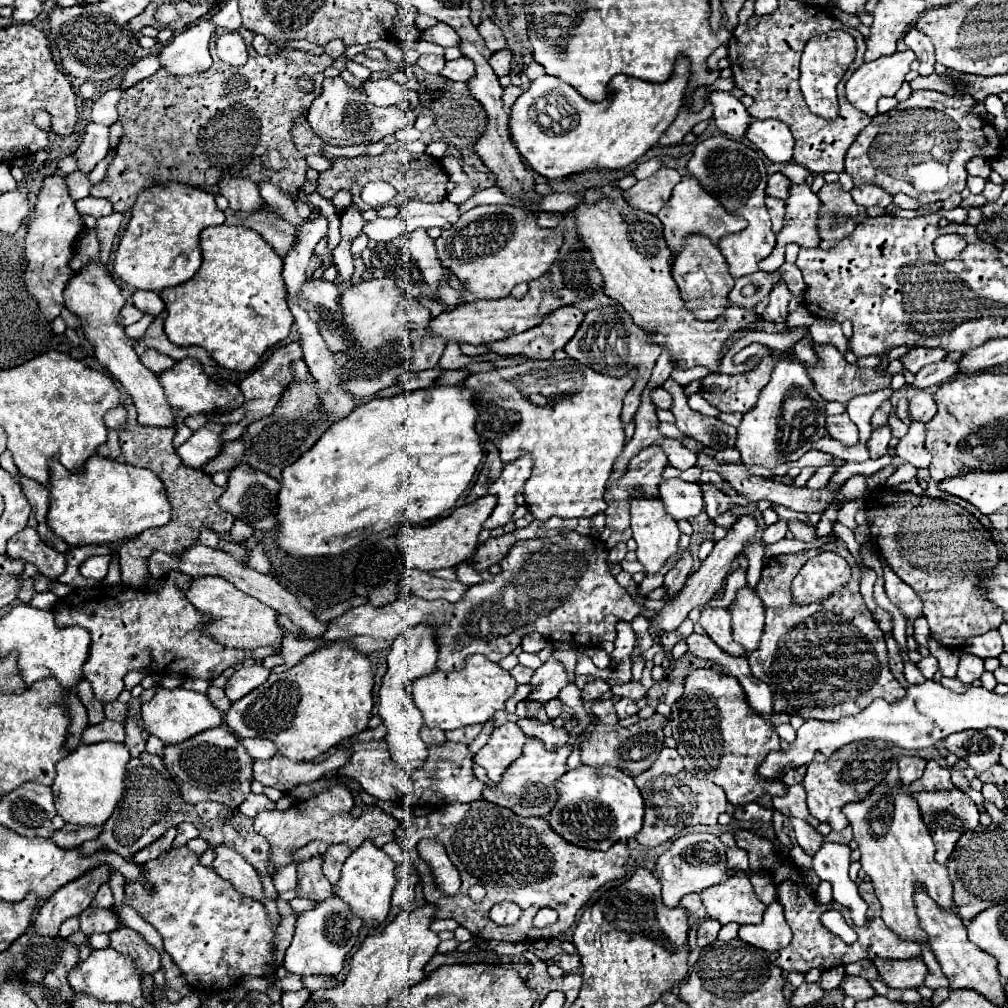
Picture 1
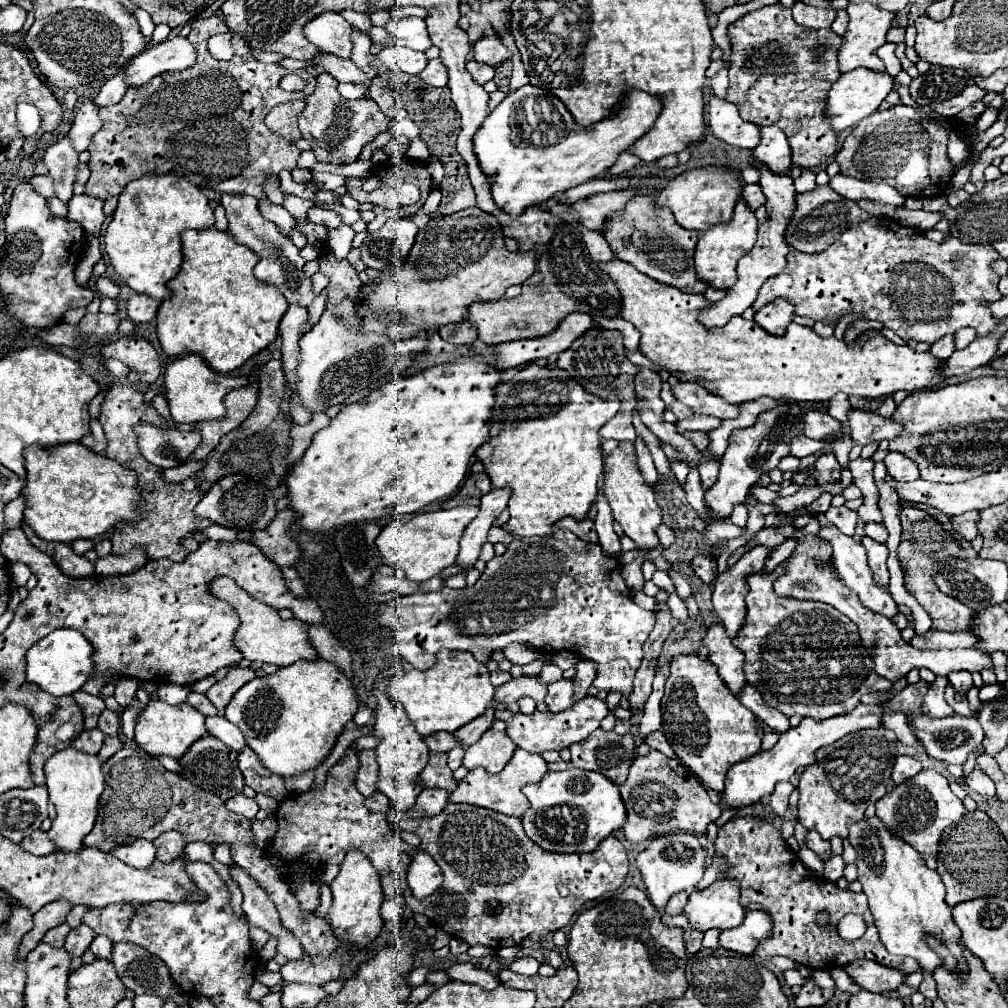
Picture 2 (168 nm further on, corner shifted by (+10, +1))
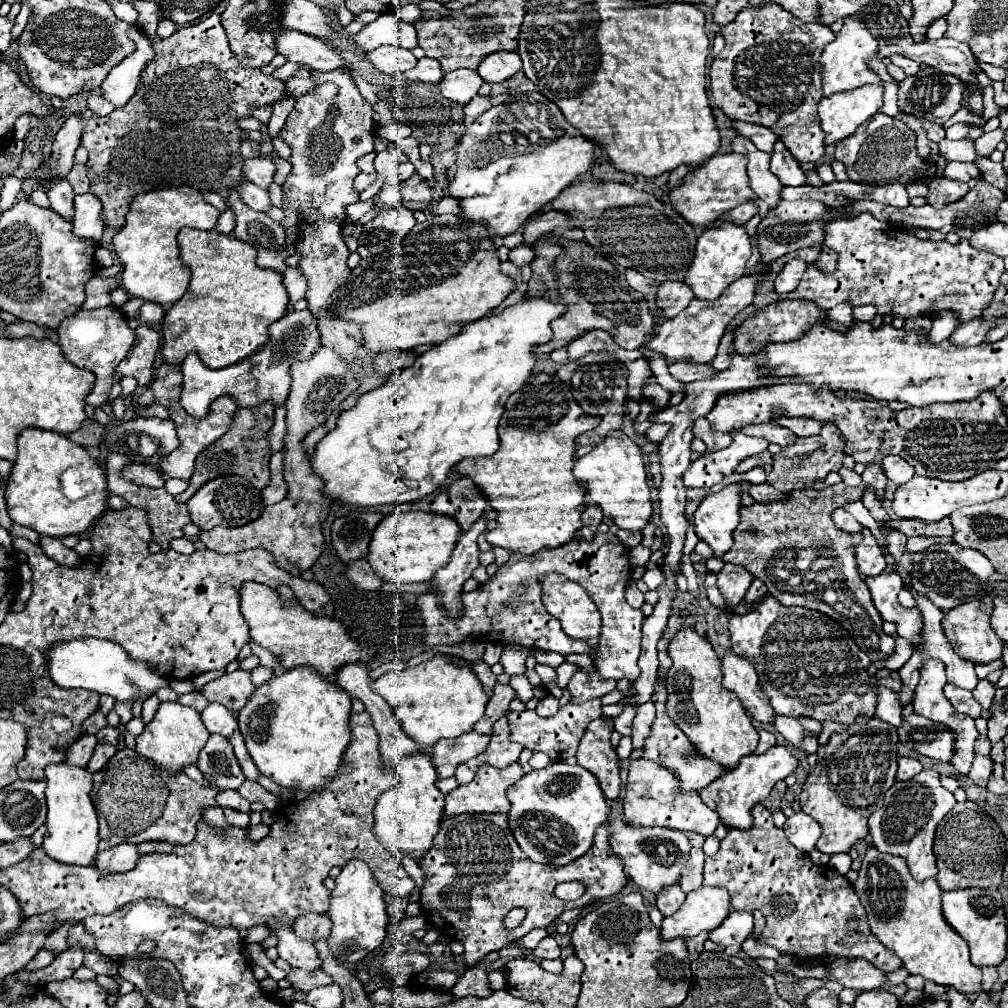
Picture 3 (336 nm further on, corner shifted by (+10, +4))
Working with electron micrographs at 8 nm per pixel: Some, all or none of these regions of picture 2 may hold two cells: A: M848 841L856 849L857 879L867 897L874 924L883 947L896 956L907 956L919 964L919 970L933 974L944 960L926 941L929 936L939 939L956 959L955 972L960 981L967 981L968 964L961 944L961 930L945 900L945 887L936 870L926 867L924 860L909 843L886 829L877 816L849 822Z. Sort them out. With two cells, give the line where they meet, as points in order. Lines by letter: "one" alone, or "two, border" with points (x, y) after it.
A: one

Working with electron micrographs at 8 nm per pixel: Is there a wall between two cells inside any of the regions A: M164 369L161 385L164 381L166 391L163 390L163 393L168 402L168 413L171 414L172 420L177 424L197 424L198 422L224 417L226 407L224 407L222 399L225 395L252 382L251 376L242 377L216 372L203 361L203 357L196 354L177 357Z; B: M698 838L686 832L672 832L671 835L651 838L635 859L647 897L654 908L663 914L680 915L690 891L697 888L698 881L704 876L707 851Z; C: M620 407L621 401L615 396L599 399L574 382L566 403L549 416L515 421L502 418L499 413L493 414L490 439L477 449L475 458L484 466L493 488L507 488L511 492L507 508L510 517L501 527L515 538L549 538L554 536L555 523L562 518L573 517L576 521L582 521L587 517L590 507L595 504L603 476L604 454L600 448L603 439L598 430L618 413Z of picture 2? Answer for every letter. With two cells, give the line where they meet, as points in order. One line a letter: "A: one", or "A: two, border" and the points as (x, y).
A: one
B: two, border (689, 892), (676, 892), (665, 903), (662, 912)
C: one

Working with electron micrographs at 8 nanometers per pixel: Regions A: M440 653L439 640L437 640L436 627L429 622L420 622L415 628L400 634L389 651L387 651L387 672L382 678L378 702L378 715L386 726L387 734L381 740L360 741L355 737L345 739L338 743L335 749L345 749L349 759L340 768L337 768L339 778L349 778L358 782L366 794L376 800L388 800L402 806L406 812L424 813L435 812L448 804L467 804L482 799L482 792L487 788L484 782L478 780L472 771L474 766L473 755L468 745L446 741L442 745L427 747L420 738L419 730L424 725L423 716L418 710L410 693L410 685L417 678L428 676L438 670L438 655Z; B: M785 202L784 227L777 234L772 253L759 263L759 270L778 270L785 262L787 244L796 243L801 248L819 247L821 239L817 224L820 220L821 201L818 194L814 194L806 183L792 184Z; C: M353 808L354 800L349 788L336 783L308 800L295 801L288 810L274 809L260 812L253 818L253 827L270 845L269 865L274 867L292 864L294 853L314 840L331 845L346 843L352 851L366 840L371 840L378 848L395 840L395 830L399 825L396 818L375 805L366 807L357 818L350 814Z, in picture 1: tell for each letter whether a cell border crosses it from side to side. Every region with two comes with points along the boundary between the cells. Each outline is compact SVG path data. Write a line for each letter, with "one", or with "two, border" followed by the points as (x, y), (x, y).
A: two, border (385, 738), (391, 758), (408, 771), (419, 767), (423, 763), (427, 756), (427, 747)
B: one
C: one

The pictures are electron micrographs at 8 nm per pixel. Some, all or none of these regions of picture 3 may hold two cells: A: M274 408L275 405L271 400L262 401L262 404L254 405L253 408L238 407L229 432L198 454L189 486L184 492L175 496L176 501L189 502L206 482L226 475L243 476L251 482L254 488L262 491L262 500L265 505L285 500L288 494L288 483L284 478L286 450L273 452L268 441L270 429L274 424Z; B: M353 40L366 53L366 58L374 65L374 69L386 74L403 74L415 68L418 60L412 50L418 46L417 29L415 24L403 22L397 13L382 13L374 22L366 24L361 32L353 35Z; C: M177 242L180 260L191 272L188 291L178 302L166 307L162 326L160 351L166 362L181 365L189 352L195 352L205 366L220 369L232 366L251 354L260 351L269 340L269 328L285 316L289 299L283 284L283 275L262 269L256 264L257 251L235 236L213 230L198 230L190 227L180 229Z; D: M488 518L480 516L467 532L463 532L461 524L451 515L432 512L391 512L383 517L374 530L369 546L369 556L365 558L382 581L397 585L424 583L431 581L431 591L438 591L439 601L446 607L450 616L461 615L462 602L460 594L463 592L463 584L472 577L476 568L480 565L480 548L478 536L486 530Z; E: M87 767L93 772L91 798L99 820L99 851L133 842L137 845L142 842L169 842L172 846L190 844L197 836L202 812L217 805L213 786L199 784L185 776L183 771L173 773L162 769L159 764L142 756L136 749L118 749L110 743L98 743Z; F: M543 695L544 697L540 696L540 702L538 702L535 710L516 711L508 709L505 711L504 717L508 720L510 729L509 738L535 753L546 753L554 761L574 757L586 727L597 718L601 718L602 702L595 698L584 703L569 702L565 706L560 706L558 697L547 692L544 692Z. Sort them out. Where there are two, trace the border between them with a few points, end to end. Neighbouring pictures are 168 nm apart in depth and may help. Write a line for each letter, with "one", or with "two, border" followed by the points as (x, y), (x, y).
A: two, border (273, 452), (269, 457), (268, 463), (270, 479), (261, 490)
B: two, border (411, 51), (406, 47), (385, 44), (365, 52)
C: one
D: two, border (463, 532), (457, 540), (449, 561), (444, 567), (440, 567), (433, 574), (431, 580)
E: two, border (119, 749), (106, 762), (93, 773)
F: two, border (560, 706), (549, 716), (539, 715), (535, 710)

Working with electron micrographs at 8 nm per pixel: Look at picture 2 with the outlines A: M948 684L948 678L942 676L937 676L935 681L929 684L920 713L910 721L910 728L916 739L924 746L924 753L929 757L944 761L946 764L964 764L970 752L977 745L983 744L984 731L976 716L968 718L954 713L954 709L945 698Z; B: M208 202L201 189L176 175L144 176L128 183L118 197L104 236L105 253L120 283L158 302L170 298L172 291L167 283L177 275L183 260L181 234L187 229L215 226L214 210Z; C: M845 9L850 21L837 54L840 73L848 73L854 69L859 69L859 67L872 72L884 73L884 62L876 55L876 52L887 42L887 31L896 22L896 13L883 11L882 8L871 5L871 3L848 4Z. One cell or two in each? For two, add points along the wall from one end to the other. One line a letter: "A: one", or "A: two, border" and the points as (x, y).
A: two, border (920, 713), (932, 717), (955, 714)
B: one
C: one

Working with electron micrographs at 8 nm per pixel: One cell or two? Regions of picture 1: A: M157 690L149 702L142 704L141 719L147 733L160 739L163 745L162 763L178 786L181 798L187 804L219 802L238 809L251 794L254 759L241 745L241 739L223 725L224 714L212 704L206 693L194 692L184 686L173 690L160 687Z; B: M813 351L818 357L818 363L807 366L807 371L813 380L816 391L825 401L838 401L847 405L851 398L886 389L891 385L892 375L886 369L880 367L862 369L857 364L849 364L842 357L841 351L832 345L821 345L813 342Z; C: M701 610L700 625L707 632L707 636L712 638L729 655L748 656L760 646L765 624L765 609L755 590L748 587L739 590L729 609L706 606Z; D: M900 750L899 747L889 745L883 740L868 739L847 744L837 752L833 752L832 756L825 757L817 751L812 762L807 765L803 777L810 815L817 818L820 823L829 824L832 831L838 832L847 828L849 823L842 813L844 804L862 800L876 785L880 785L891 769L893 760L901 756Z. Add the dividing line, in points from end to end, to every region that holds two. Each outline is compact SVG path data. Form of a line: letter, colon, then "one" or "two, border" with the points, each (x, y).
A: two, border (222, 725), (200, 731), (182, 742), (163, 745)
B: one
C: two, border (729, 609), (731, 637), (743, 647), (745, 654)
D: one

